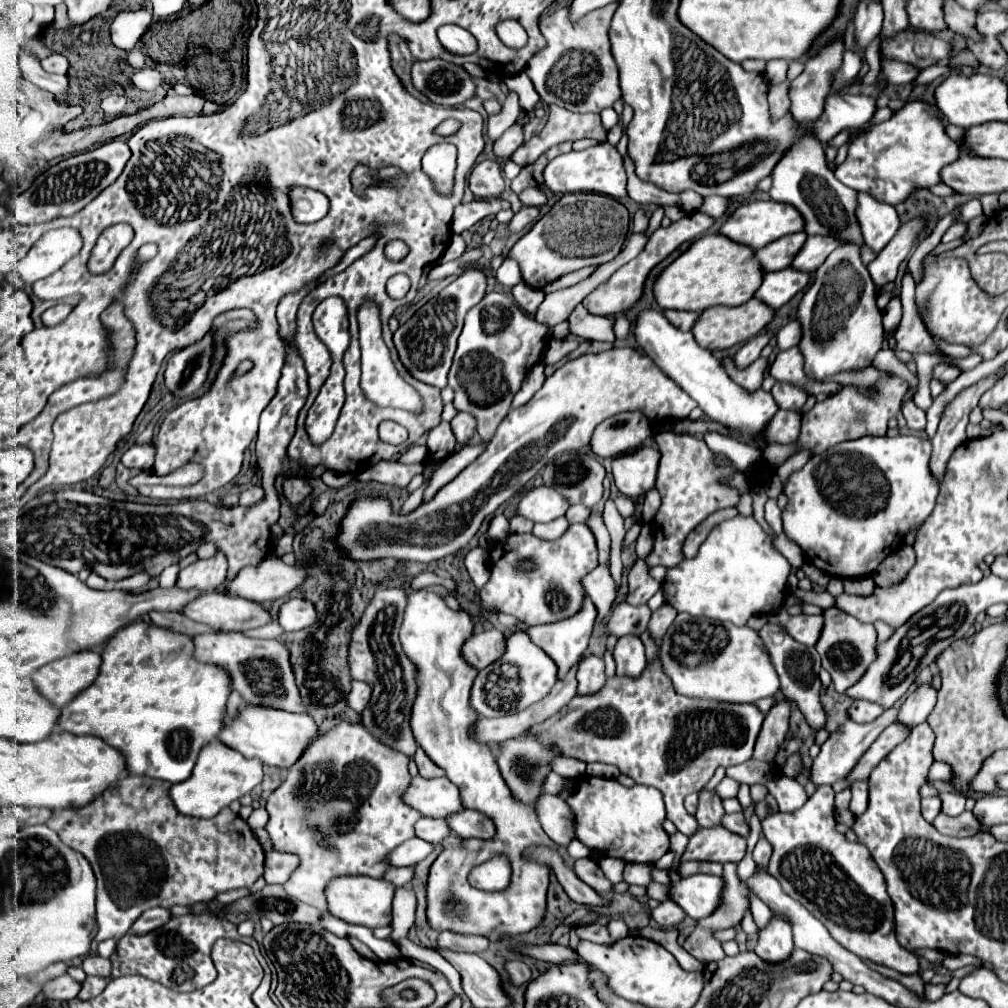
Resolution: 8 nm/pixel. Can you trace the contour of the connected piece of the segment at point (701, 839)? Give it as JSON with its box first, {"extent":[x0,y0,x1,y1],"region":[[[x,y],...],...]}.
{"extent":[682,827,746,863],"region":[[[724,827],[698,829],[690,837],[682,861],[716,861],[716,863],[740,863],[746,855],[746,839],[730,833]]]}

